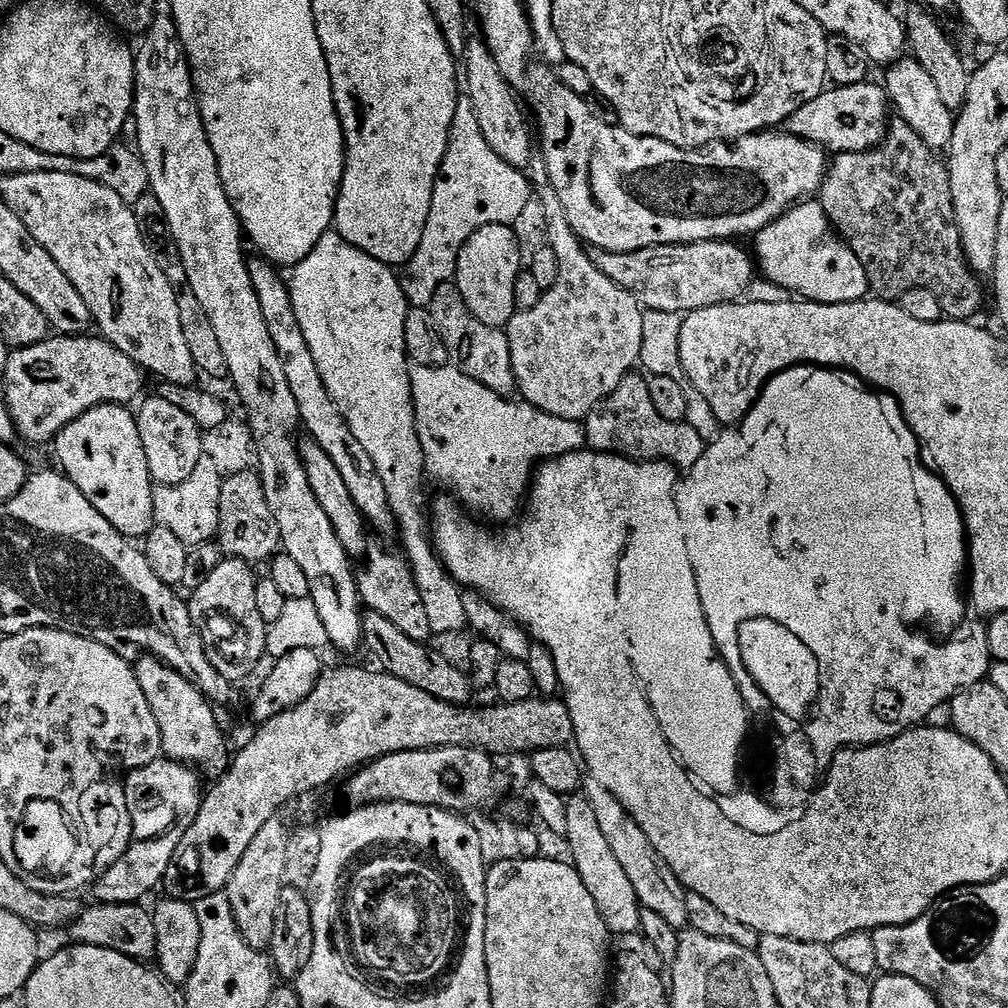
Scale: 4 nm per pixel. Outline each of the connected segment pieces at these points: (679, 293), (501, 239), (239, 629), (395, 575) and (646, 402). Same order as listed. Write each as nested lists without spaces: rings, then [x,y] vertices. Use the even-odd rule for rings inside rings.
[[[707,240],[706,242],[698,242],[697,244],[663,244],[662,246],[654,246],[653,248],[643,248],[642,250],[634,250],[633,252],[607,252],[601,248],[589,247],[587,249],[588,257],[594,262],[594,266],[598,266],[598,270],[602,270],[602,274],[606,274],[606,278],[610,278],[618,286],[622,286],[622,290],[626,290],[636,301],[640,303],[640,307],[645,310],[666,310],[670,314],[687,314],[689,312],[697,312],[703,308],[710,306],[718,306],[719,304],[730,304],[741,299],[740,296],[752,284],[752,275],[757,275],[758,268],[754,263],[753,257],[748,256],[739,248],[739,243],[729,242],[727,240]]]
[[[507,224],[482,226],[462,246],[458,254],[458,266],[454,283],[462,294],[466,306],[482,322],[491,328],[507,329],[509,320],[516,315],[516,283],[520,280],[520,240],[515,227]]]
[[[221,559],[218,570],[214,570],[210,579],[191,593],[187,601],[190,618],[209,645],[224,644],[227,640],[236,639],[236,656],[212,656],[214,667],[230,682],[246,679],[255,670],[256,660],[265,659],[268,650],[268,624],[260,613],[260,600],[256,597],[256,576],[252,572],[255,572],[253,565],[244,560]]]
[[[373,547],[369,549],[366,554],[366,560],[369,560],[365,564],[364,568],[357,571],[357,584],[359,586],[359,597],[363,602],[363,605],[372,612],[381,614],[390,622],[393,622],[394,626],[401,630],[402,634],[406,634],[411,641],[419,643],[427,643],[433,635],[430,630],[430,622],[427,619],[426,606],[423,605],[422,596],[418,593],[417,583],[414,582],[414,576],[412,568],[408,564],[408,559],[402,554],[394,556],[386,550]]]
[[[629,374],[618,390],[610,394],[583,421],[588,439],[587,447],[593,452],[610,452],[628,460],[665,460],[678,470],[687,470],[702,458],[706,441],[687,422],[666,421],[654,410],[648,380],[643,375]]]

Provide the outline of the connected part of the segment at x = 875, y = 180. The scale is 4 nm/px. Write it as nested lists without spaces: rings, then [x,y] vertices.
[[[871,148],[869,152],[841,152],[833,160],[836,161],[833,164],[831,161],[824,173],[824,181],[818,193],[818,202],[822,206],[826,218],[836,229],[837,236],[847,244],[850,250],[854,250],[858,262],[862,262],[862,270],[866,270],[871,295],[877,300],[896,302],[908,290],[925,288],[942,298],[946,305],[947,319],[971,321],[976,318],[980,307],[984,304],[984,288],[980,285],[981,277],[972,271],[971,266],[965,260],[959,226],[956,225],[954,202],[951,198],[951,178],[948,177],[947,163],[940,159],[937,164],[876,164],[876,148]]]

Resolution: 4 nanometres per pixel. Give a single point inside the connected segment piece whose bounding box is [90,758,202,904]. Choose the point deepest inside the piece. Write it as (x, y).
(164, 797)

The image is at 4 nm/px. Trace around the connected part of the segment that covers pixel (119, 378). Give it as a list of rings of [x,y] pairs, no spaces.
[[[56,334],[29,348],[15,349],[9,355],[2,394],[17,433],[32,444],[51,445],[70,422],[99,404],[128,406],[131,400],[139,401],[144,379],[144,369],[109,340],[96,334]]]

